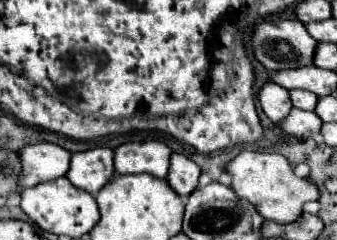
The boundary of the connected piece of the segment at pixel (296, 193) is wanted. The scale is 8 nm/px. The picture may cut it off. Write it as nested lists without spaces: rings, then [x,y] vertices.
[[[244,150],[228,164],[228,172],[232,174],[232,188],[236,194],[248,200],[266,220],[280,224],[298,220],[302,216],[302,206],[310,200],[320,198],[318,186],[310,178],[298,178],[282,154]]]

